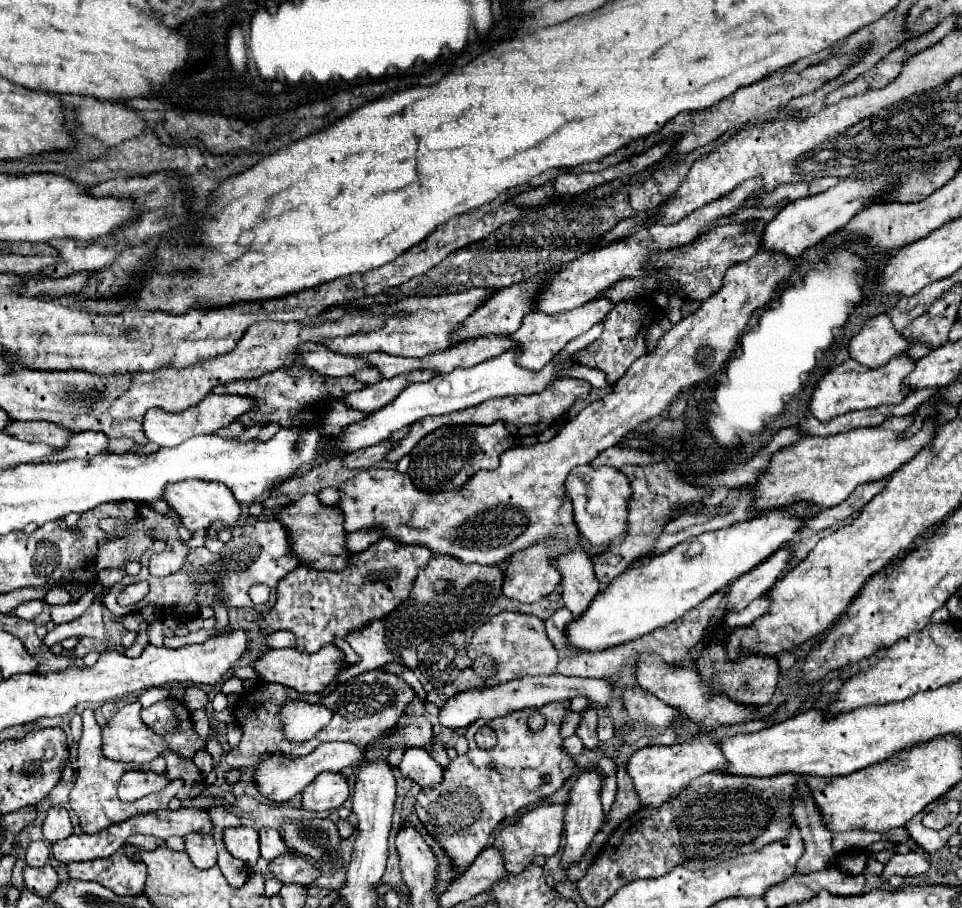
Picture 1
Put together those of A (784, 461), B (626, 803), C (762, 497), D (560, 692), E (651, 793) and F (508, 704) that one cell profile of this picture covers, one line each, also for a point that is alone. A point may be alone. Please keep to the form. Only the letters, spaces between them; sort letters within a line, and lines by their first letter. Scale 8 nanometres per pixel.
A C
B
D F
E

